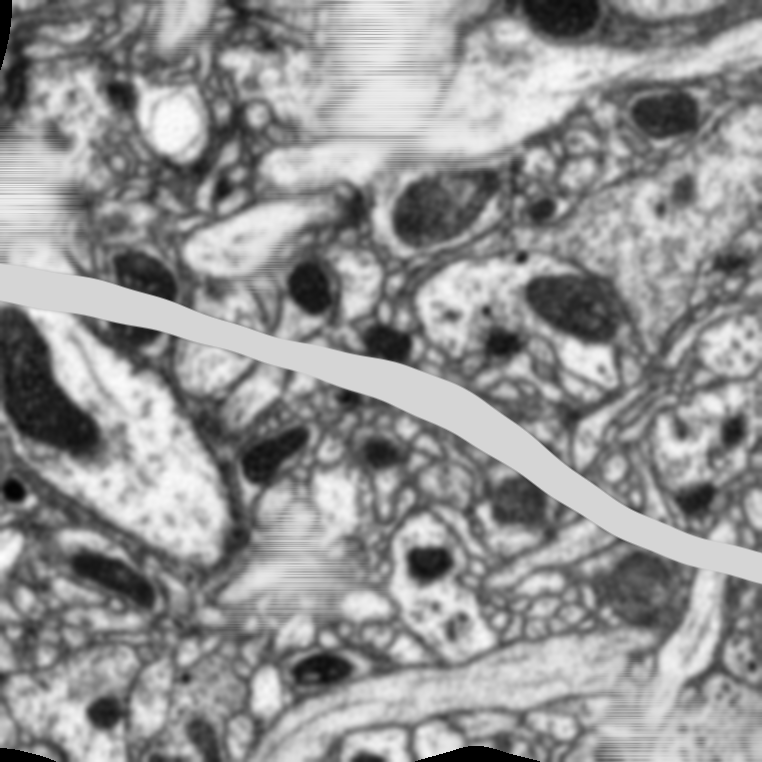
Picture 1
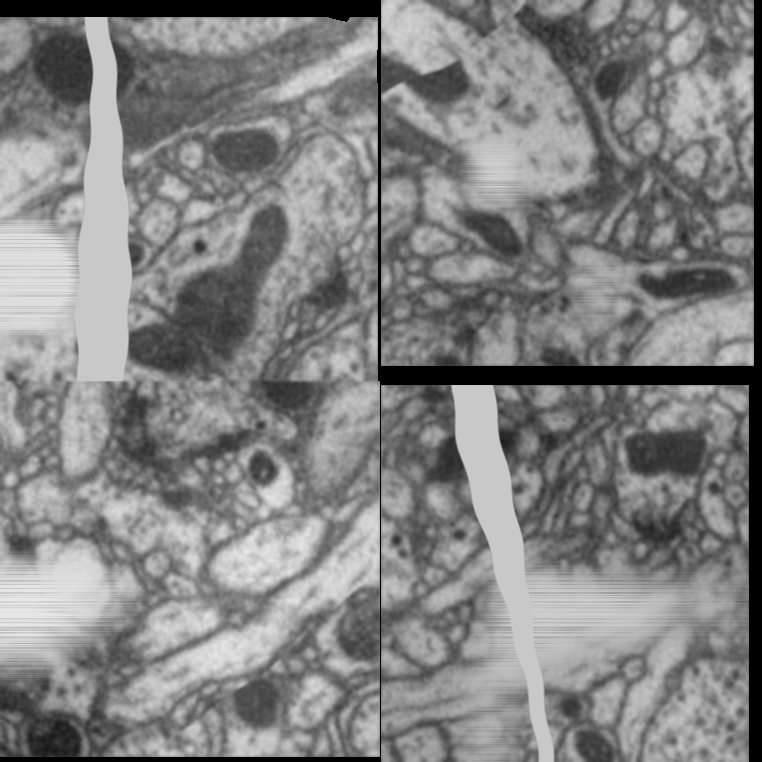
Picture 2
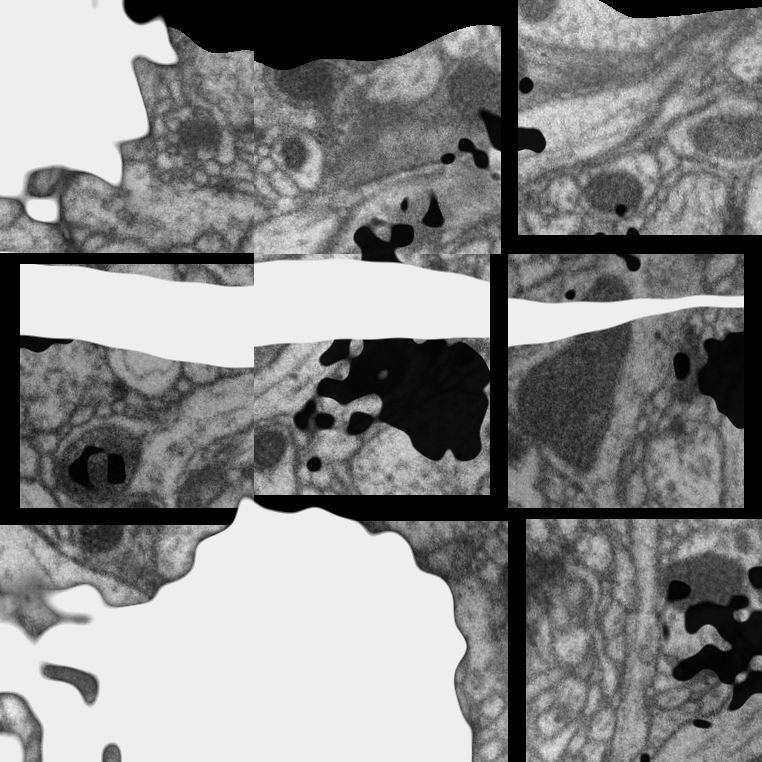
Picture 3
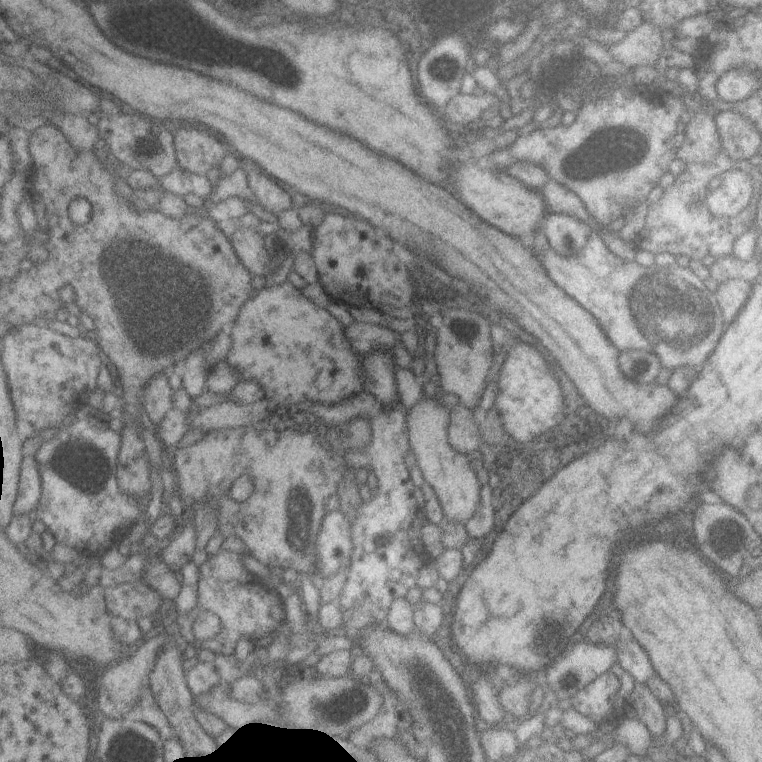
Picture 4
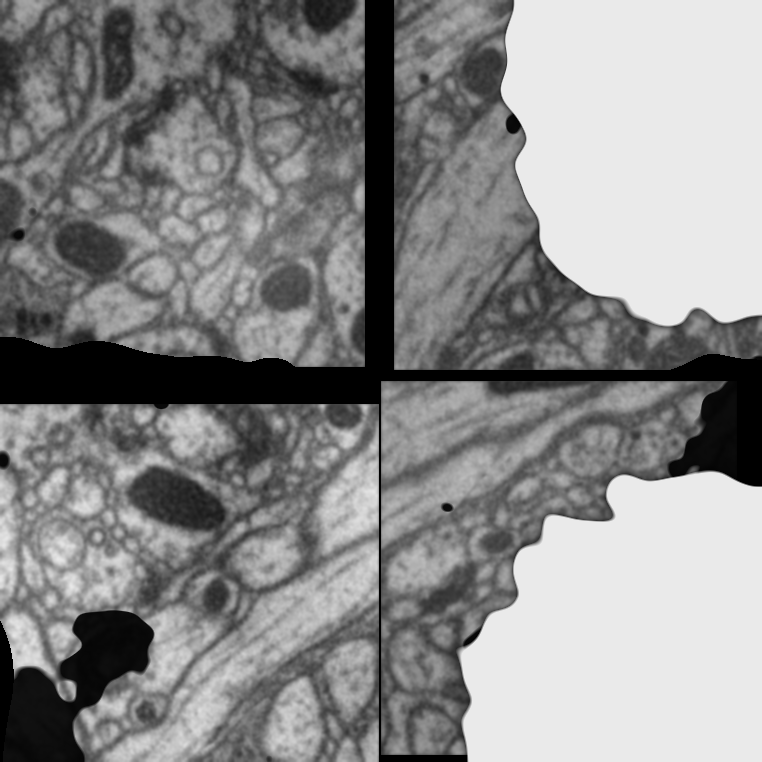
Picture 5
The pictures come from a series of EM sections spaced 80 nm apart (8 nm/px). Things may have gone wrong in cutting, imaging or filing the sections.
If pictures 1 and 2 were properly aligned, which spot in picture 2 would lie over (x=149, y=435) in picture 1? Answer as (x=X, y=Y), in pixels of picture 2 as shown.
(x=498, y=64)

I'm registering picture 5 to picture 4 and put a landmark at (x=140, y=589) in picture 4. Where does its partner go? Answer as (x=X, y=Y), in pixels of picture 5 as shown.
(x=276, y=124)

